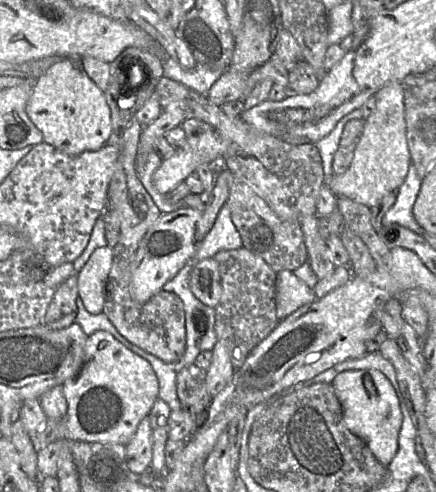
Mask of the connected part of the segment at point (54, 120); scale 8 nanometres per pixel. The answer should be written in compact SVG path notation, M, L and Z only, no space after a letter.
M65 57L64 60L52 65L35 81L31 97L26 105L26 113L34 125L42 132L43 142L68 155L99 150L107 144L112 131L111 111L106 98L88 76L78 57Z

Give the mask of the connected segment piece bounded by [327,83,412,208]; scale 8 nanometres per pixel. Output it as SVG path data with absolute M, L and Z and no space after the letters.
M390 83L375 95L376 109L366 119L364 131L355 149L349 169L327 181L336 196L343 196L372 208L390 192L399 189L412 163L406 135L405 88L400 83Z

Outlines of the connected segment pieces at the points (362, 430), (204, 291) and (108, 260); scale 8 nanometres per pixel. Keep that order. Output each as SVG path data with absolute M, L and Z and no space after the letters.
M375 369L348 370L339 373L331 384L341 403L346 427L364 440L376 459L388 467L398 451L403 422L400 400L389 379Z
M214 258L198 262L190 273L190 289L202 303L216 307L222 294L218 263Z
M108 245L98 248L77 273L79 298L91 314L96 315L103 311L105 285L112 261L113 248Z

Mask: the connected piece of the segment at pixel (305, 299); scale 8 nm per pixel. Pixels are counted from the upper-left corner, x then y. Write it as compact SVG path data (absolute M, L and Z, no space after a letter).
M283 270L276 278L276 316L279 321L300 307L315 301L313 290L299 279L293 271Z

